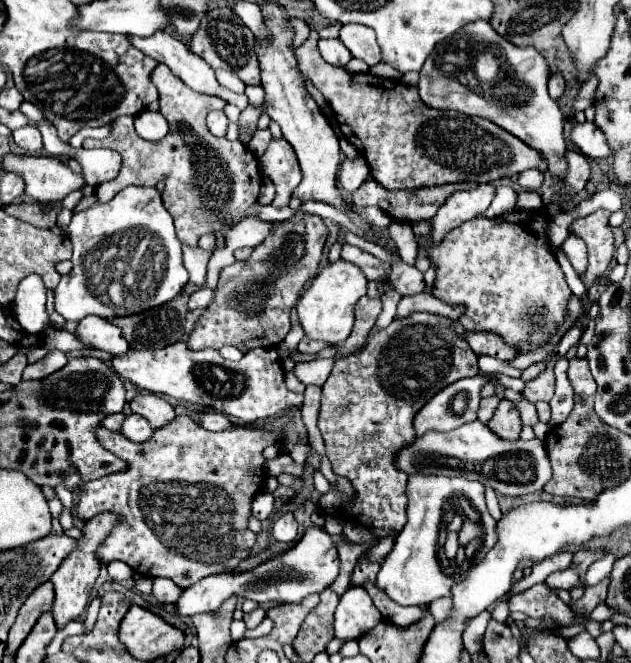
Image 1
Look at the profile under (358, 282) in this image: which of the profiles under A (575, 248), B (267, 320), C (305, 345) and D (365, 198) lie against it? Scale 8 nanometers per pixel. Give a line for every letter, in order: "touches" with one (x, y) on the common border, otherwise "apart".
A: apart
B: touches (317, 271)
C: touches (317, 339)
D: apart

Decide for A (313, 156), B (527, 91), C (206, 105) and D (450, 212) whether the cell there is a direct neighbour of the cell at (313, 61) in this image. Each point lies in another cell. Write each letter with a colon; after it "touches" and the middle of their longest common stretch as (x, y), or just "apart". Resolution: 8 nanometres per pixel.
A: touches (297, 66)
B: touches (487, 120)
C: apart
D: touches (487, 183)

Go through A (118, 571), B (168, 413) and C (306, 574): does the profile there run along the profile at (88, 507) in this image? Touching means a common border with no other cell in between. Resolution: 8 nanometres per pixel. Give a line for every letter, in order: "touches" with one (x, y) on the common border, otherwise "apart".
A: touches (123, 562)
B: touches (165, 425)
C: touches (208, 576)

